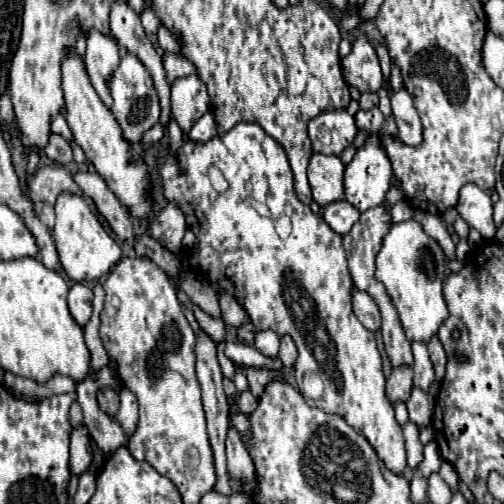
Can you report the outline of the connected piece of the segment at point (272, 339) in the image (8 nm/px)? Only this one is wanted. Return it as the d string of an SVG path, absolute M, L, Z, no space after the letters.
M265 330L265 332L257 332L255 334L255 348L265 354L265 356L271 356L275 358L277 352L279 352L279 336L271 330Z

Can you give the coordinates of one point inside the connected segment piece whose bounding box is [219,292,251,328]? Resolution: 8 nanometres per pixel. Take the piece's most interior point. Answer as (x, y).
(235, 315)

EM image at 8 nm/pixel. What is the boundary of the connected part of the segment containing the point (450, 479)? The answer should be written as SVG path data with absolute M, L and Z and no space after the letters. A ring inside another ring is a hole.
M443 462L441 468L439 468L439 474L441 474L441 478L451 486L451 490L457 490L457 472L455 472L455 468L453 468L451 464Z

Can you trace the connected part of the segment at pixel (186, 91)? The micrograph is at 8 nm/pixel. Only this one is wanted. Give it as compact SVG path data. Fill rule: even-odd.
M197 76L175 80L171 86L171 112L183 132L189 132L205 112L209 110L209 96L205 84Z

